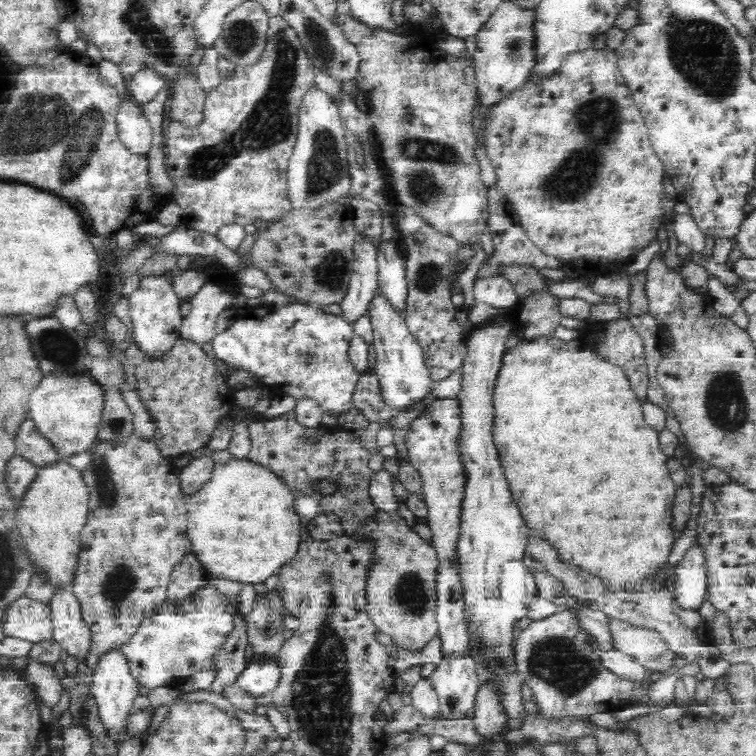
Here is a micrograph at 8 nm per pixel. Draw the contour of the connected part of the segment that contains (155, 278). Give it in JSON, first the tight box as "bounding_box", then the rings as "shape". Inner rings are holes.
{"bounding_box":[128,274,183,353],"shape":[[[164,274],[147,276],[128,298],[128,314],[131,318],[133,337],[144,353],[161,353],[176,340],[181,329],[183,314],[178,296]]]}

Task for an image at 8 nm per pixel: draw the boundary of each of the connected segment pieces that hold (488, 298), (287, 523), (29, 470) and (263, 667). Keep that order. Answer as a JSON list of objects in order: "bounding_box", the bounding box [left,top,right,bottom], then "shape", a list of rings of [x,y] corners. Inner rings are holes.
[{"bounding_box":[472,274,521,310],"shape":[[[498,274],[476,276],[474,286],[472,286],[472,294],[474,294],[475,300],[486,302],[486,304],[502,310],[514,308],[521,302],[510,287],[510,283]]]},{"bounding_box":[186,459,301,584],"shape":[[[230,459],[215,466],[208,482],[194,496],[186,498],[188,520],[187,537],[192,553],[206,568],[210,576],[246,584],[262,584],[266,578],[278,573],[296,553],[301,540],[301,522],[295,510],[295,500],[284,481],[267,468],[252,461]]]},{"bounding_box":[6,456,89,592],"shape":[[[14,456],[6,474],[12,498],[16,502],[22,502],[24,498],[16,524],[26,546],[32,576],[44,576],[44,584],[54,592],[71,588],[78,570],[82,530],[89,516],[89,494],[82,473],[63,461],[39,470],[23,458]]]},{"bounding_box":[236,659,279,696],"shape":[[[253,659],[240,674],[236,675],[236,686],[243,690],[247,696],[269,696],[270,691],[277,685],[279,670],[276,661],[274,664],[265,660]]]}]

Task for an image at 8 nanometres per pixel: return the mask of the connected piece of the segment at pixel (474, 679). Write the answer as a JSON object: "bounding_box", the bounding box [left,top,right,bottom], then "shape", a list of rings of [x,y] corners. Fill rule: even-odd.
{"bounding_box":[429,656,479,720],"shape":[[[472,656],[445,662],[442,660],[429,678],[436,691],[444,720],[462,720],[476,705],[479,676]]]}

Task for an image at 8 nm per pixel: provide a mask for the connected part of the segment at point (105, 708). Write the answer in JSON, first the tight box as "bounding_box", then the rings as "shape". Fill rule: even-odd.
{"bounding_box":[91,647,141,739],"shape":[[[121,647],[106,649],[99,656],[92,658],[91,662],[91,693],[98,704],[100,715],[103,717],[104,724],[109,728],[111,738],[115,739],[133,706],[133,701],[141,693],[137,680],[132,676],[130,665]]]}

